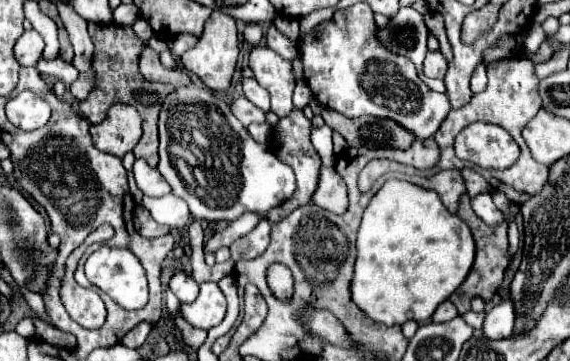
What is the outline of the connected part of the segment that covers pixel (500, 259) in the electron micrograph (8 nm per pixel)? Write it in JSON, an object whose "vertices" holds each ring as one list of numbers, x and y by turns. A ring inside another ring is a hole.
{"vertices":[[465,194,461,196,461,204,459,204,459,218,465,220,465,224,469,226,471,234,473,234,473,240,475,240,475,262,473,262,473,268,469,272,469,276,465,278,465,282,449,296,449,300,457,306,459,314,465,314,467,310,471,310,471,300,475,296,483,298,483,302,489,302,497,290,501,288,503,284,503,276,505,276,505,268,507,268,507,224,501,222,499,226,487,226,483,220,479,220,471,208,471,198]]}

